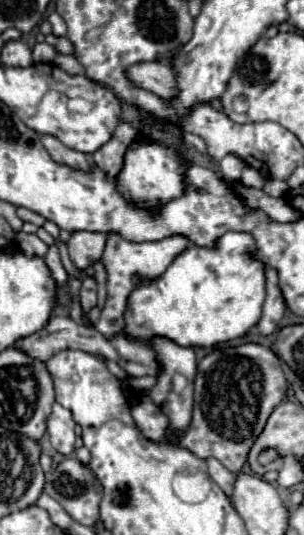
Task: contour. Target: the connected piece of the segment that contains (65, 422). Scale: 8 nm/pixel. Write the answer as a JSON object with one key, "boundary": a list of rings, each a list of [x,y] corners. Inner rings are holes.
{"boundary":[[[59,403],[53,405],[53,411],[47,419],[47,433],[55,451],[59,451],[65,457],[73,453],[77,437],[75,437],[75,421],[69,409],[61,407]]]}

